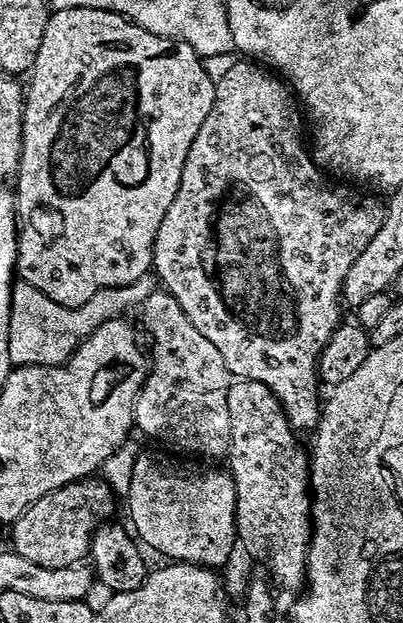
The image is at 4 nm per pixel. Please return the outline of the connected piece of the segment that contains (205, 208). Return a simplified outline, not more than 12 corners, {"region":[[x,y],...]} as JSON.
{"region":[[236,60],[152,244],[290,427],[385,206]]}

